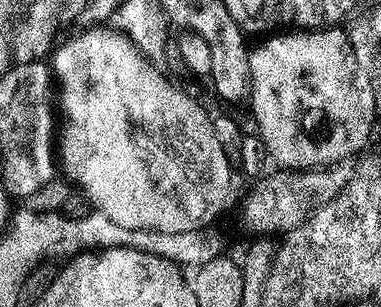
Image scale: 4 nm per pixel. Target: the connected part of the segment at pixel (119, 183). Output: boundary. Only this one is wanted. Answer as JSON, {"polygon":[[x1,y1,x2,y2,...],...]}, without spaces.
{"polygon":[[86,26,86,29,84,29,83,32,78,32,75,36,68,37,62,45,59,43,57,47,53,49,52,55,54,54,54,57,50,60,50,68,54,71,55,78,58,79,58,86,62,94,62,114,60,110,60,129,58,132,58,156,60,159,61,173,63,170,67,178,70,179,80,191,82,191,83,198,91,204,89,207,93,209,93,211,99,212,104,216,104,218,110,218,116,226,124,226,128,230,152,230,153,232,163,232,164,234,200,232,209,229,211,227,209,224,221,214,222,207,225,206,226,199,230,196,230,168,232,168,232,162,227,159,224,152,220,150,220,142,216,142,214,131,210,125,211,117,209,115,205,116,205,114,200,112,199,108,194,103,190,102,182,93,177,92,177,90,171,88,170,85,165,84,165,82,157,76,155,70,150,68,151,61,143,58,123,37,117,36,117,34,117,29,112,26]]}

